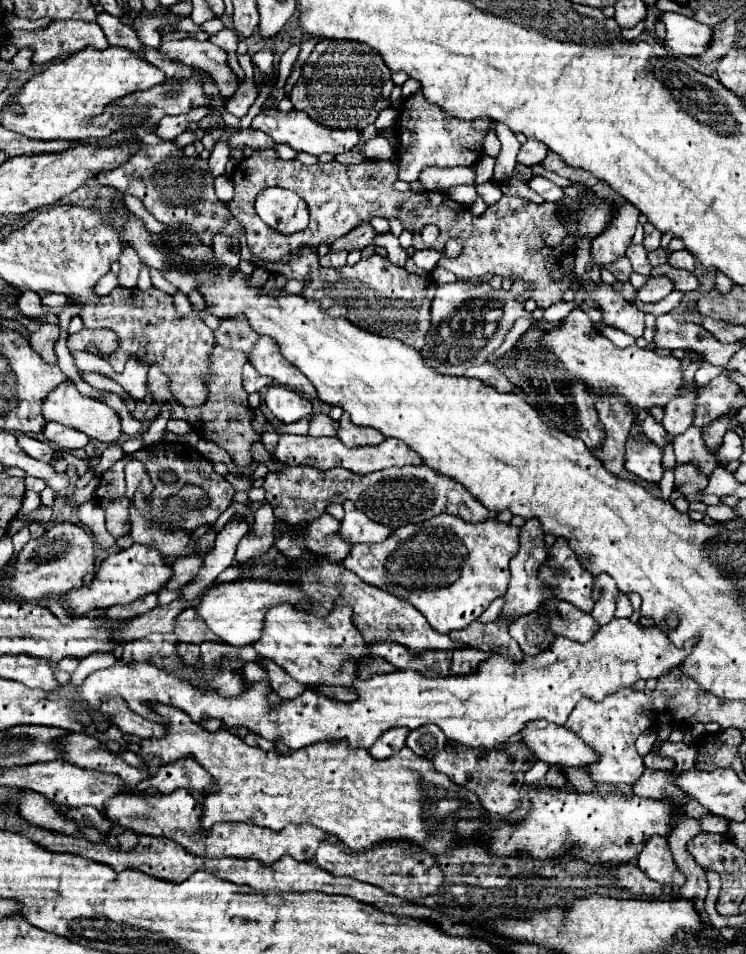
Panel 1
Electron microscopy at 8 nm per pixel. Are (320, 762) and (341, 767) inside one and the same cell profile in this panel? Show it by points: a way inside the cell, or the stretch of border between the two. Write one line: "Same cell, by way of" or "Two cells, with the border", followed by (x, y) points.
Same cell, by way of (326, 768), (341, 764)

